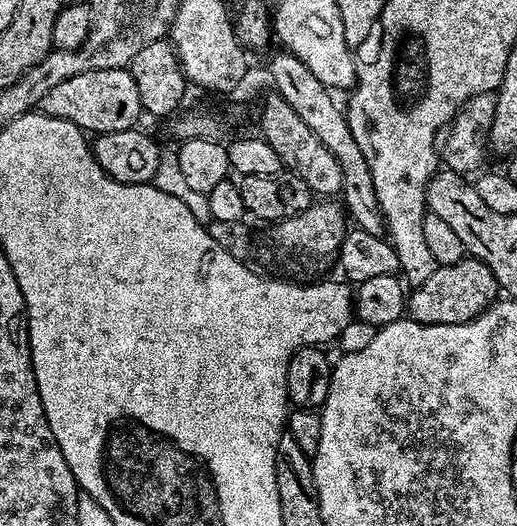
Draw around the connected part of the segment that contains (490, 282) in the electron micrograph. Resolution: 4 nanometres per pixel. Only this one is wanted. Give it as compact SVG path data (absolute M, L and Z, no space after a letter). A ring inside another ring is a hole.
M464 257L453 265L436 266L433 277L410 292L406 300L406 314L425 325L467 323L496 302L499 294L499 282L493 277L489 265L480 259Z

